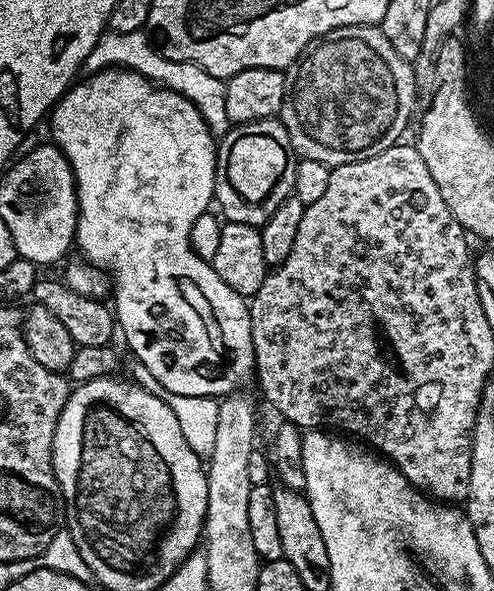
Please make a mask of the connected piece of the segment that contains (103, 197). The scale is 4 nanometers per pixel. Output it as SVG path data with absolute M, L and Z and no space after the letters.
M99 68L94 71L95 74L92 78L87 78L76 81L74 85L68 89L67 93L55 103L53 109L49 114L49 123L51 122L51 134L53 137L54 145L59 147L66 158L67 163L71 165L71 171L75 173L75 195L79 201L79 219L75 225L75 240L74 245L79 246L82 261L89 263L97 270L102 270L109 275L109 286L113 291L113 298L115 294L115 302L113 301L113 313L115 315L115 321L118 329L121 331L121 338L127 341L129 349L135 353L134 357L145 368L149 368L149 372L157 381L163 385L169 392L174 394L180 394L181 396L197 396L198 398L215 398L216 396L226 396L228 394L234 394L240 389L239 386L248 377L249 379L255 372L255 353L253 352L253 340L251 339L251 312L248 303L245 301L244 295L237 293L233 288L229 288L229 284L225 284L225 280L221 280L217 276L214 265L208 259L201 258L195 254L195 251L191 249L191 233L193 232L193 224L197 220L197 216L208 213L209 207L212 205L215 197L215 151L217 149L216 139L213 137L210 128L207 127L207 122L201 116L201 112L196 106L191 103L189 99L183 94L178 94L175 90L168 90L166 88L157 88L156 83L152 82L150 78L145 78L143 75L138 74L136 70L128 70L126 68Z

